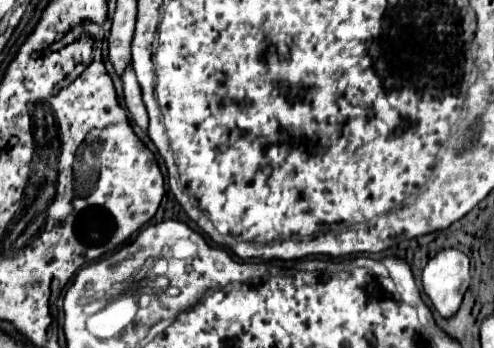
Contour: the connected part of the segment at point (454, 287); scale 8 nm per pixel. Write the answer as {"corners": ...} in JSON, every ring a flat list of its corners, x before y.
{"corners":[[444,249,428,261,422,273,426,295,444,319,452,319,470,285,468,257,456,249]]}

